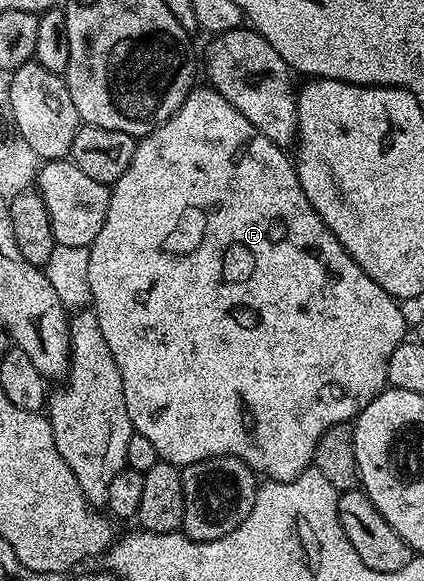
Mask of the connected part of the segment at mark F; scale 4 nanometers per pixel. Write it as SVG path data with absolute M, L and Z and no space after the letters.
M209 87L198 88L191 88L181 107L164 124L156 127L138 141L128 171L124 171L124 175L120 175L120 179L114 182L110 190L108 215L104 219L104 227L100 227L100 235L96 235L96 239L89 246L88 287L90 288L92 312L96 315L96 319L100 323L100 331L108 342L108 351L112 351L112 359L116 359L116 367L120 367L120 379L124 383L124 403L128 407L128 419L134 424L135 433L144 435L146 442L152 447L156 447L161 460L168 462L169 465L185 467L209 457L238 457L248 468L253 469L255 474L261 475L263 478L271 481L291 481L305 469L311 468L316 443L320 439L320 435L324 435L324 431L328 431L328 427L339 425L345 421L353 422L362 409L368 407L368 403L372 403L372 399L376 399L376 395L387 388L388 359L392 359L392 351L396 351L398 344L407 340L408 337L406 317L402 314L403 306L392 295L388 295L388 291L384 291L384 287L380 287L380 283L376 283L371 277L364 275L364 271L354 262L352 255L348 255L348 251L342 246L340 239L336 239L336 235L327 227L324 219L320 219L320 215L312 207L312 203L308 203L308 195L304 195L304 191L300 187L295 162L291 158L290 161L286 158L287 150L281 145L272 143L264 135L260 135L260 131L256 131L256 127L252 127L252 123L248 123L248 119L244 119L244 115L240 115L240 111L236 111L236 107L232 107L232 103L228 103L228 99L224 99L224 95L220 95L215 89Z

